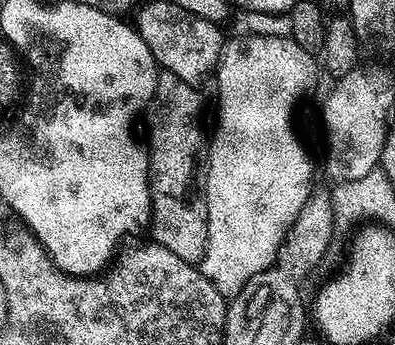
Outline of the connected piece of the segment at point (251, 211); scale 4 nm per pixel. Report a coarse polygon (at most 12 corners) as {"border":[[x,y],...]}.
{"border":[[226,39],[199,265],[232,298],[314,191],[293,107],[315,59]]}

